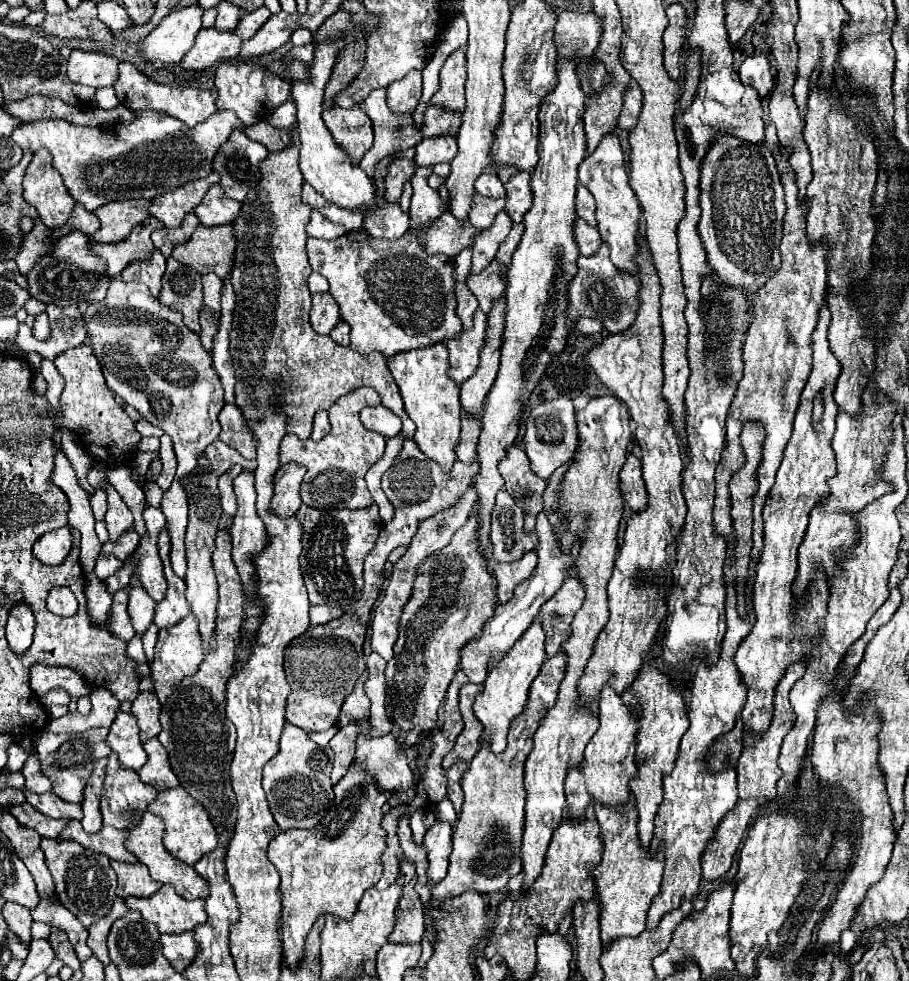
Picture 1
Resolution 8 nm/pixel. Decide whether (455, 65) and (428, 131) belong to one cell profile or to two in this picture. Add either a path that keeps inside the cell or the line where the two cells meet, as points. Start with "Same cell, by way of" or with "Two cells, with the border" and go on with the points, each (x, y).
Two cells, with the border (429, 105), (443, 107), (444, 110), (450, 112), (457, 112), (461, 114)

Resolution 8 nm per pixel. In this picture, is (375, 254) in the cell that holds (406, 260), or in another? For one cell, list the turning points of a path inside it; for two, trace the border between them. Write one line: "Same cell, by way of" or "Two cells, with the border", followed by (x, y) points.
Same cell, by way of (390, 257)

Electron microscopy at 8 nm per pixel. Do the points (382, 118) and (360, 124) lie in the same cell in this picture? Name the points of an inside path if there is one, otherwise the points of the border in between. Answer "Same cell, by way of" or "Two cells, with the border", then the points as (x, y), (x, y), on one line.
Two cells, with the border (359, 166), (363, 155), (374, 143), (372, 121), (362, 110), (360, 104)

